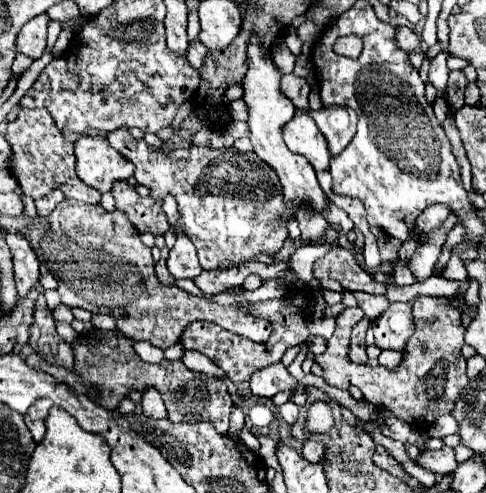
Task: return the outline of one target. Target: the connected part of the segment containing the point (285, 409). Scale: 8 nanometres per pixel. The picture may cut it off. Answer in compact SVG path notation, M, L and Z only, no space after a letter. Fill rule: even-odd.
M286 402L286 404L282 404L280 410L278 410L278 414L282 416L282 420L288 422L288 424L294 424L294 422L296 422L298 412L300 412L300 408L298 408L294 402Z

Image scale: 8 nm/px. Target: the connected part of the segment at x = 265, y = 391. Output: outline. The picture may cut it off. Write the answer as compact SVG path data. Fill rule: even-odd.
M282 362L254 370L250 376L250 392L260 398L272 398L278 392L292 390L298 384L298 380L284 368Z

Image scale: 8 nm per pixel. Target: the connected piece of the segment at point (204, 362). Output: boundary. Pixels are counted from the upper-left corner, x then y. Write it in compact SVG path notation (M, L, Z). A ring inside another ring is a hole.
M186 350L182 352L182 364L188 368L188 370L194 370L194 372L206 372L208 376L216 376L216 378L224 378L222 370L218 366L214 366L204 354L200 352L192 352L192 350Z

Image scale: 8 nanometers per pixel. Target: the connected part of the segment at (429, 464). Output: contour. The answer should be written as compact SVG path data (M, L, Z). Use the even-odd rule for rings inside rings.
M442 446L440 450L432 452L432 450L426 450L420 454L418 458L418 464L432 470L434 474L446 474L446 472L454 472L458 462L456 462L456 454L454 454L454 448L450 446Z

